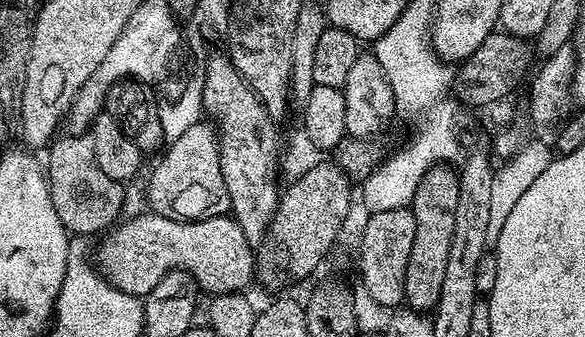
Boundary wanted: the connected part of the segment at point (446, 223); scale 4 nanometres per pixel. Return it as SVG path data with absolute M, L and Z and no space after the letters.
M436 165L429 169L417 185L417 193L413 197L409 210L417 221L417 229L413 233L413 253L409 253L409 269L405 269L405 293L403 298L410 310L420 313L434 312L437 301L441 297L441 285L445 281L445 268L449 262L449 249L453 246L453 225L457 218L457 197L459 196L459 176L451 165Z

